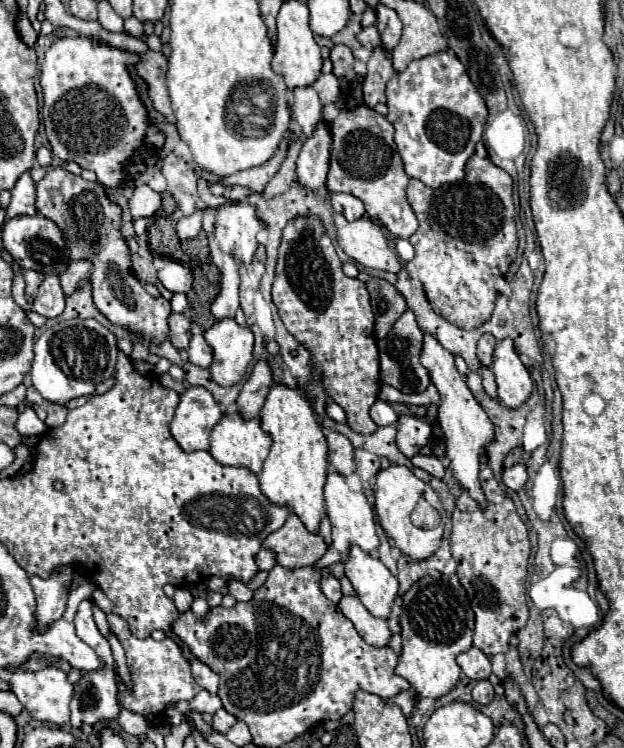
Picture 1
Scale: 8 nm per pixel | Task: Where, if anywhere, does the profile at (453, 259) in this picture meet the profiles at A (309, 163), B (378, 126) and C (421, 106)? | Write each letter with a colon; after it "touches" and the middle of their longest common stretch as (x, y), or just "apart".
A: apart
B: touches (411, 208)
C: touches (445, 183)

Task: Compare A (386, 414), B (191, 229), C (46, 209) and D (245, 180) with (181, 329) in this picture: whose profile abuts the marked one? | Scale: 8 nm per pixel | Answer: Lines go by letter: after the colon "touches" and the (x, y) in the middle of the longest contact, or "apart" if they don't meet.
A: apart
B: apart
C: touches (168, 326)
D: apart

